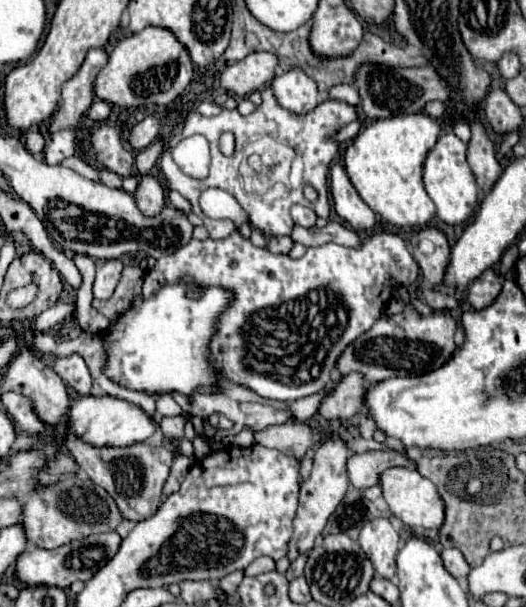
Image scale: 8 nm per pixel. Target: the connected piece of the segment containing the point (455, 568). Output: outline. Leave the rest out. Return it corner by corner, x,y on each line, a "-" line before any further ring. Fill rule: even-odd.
449,548
449,550
441,550
441,560
443,560
443,566
445,570
455,576
455,578
461,578
461,576
467,576
469,574
469,564
465,562
463,554
457,550
457,548

